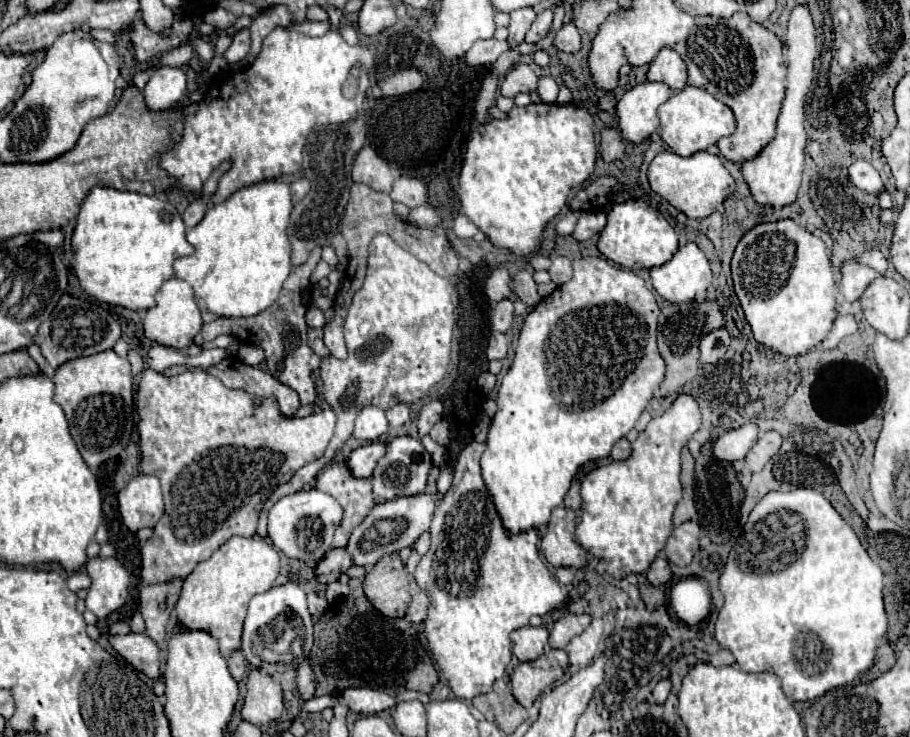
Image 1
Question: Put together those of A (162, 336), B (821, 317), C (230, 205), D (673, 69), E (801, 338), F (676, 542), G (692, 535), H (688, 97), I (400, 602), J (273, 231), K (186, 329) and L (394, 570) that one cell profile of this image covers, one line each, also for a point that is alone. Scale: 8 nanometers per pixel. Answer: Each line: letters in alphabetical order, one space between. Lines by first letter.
A K
B E
C J
D
F G
H
I L

